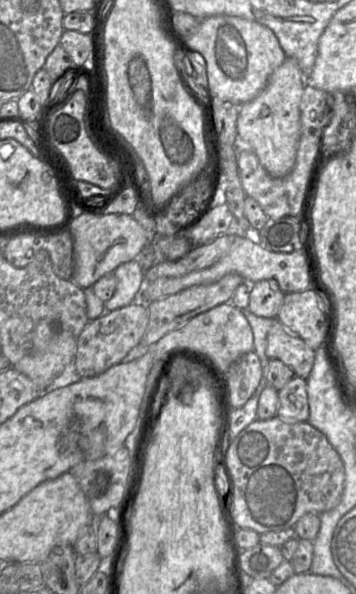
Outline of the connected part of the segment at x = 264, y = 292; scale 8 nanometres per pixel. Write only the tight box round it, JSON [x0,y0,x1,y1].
[248,280,285,318]

